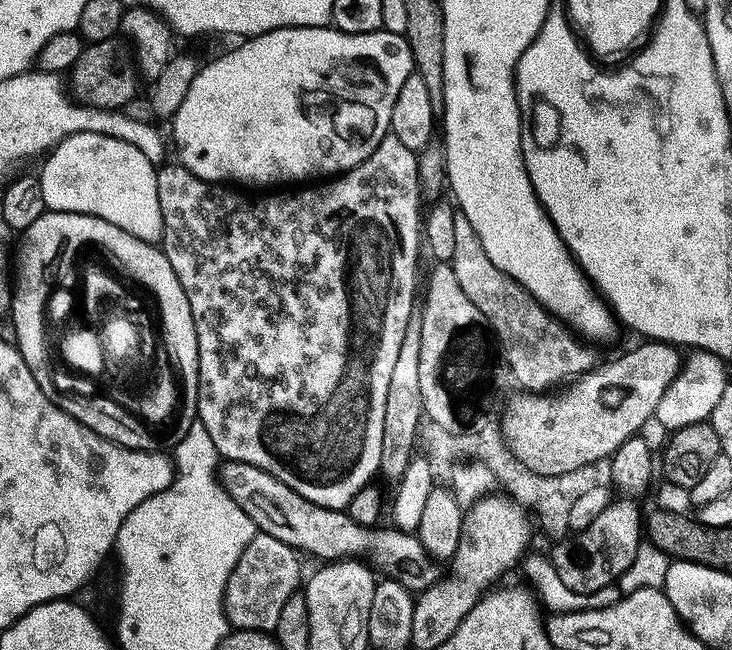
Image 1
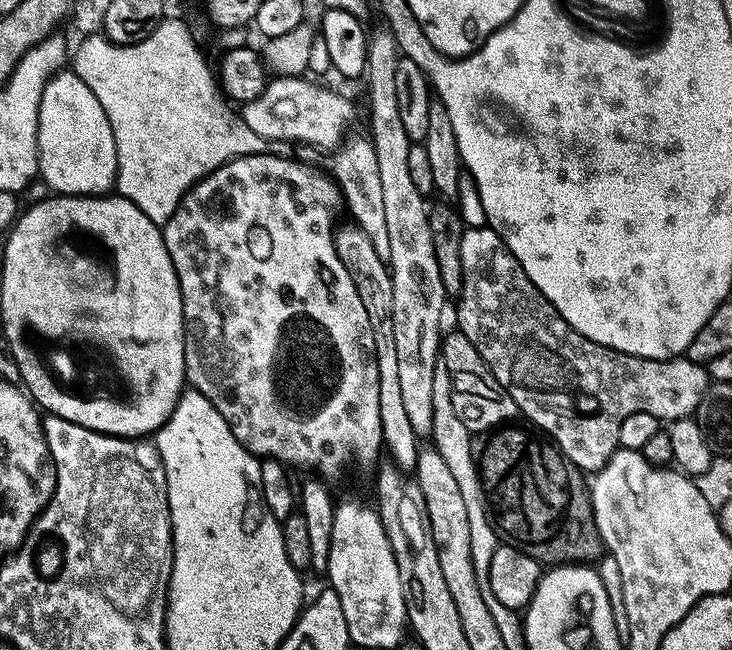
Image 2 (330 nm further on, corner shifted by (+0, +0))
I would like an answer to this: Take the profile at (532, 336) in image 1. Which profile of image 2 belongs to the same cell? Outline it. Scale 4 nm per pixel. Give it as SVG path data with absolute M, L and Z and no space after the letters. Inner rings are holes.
M490 226L468 228L465 231L462 238L462 270L464 271L464 288L458 297L458 303L460 303L459 331L463 332L466 338L470 338L470 342L474 342L474 350L478 350L478 354L482 354L482 358L486 362L486 366L490 366L494 378L498 378L500 385L508 389L510 398L514 398L514 402L520 407L520 416L523 419L528 419L529 422L527 421L527 423L529 425L537 424L541 428L537 429L545 437L551 438L559 451L560 448L564 451L563 459L573 463L574 466L580 467L587 474L601 472L611 462L612 456L620 448L622 422L626 422L626 418L630 418L630 414L654 414L654 418L658 418L666 424L691 419L700 404L700 399L710 387L709 369L690 362L686 358L666 361L647 360L630 354L622 354L618 350L607 348L598 342L590 342L590 338L578 334L578 330L574 330L574 326L570 326L570 322L566 322L566 318L562 318L559 310L544 297L542 290L538 290L538 286L534 286L534 282L530 282L530 278L526 274L524 267L518 262L518 258L512 256L511 252L506 249L503 238Z

